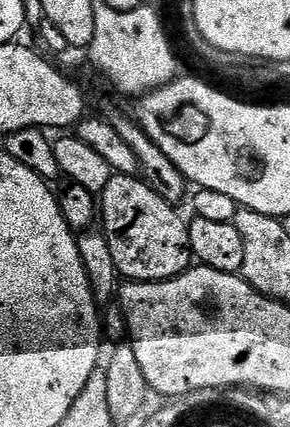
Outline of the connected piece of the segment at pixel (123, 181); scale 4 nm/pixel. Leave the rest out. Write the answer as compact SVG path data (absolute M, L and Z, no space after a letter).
M115 174L115 176L108 182L107 187L102 190L100 195L100 222L103 222L102 232L106 235L106 240L110 246L110 254L114 259L115 268L117 273L125 281L134 281L134 282L162 282L165 279L172 279L177 275L183 274L184 271L188 270L193 263L194 257L190 250L190 230L189 223L187 219L182 218L178 209L173 203L166 200L166 198L161 197L155 190L150 186L145 179L134 176L124 176L123 174Z

